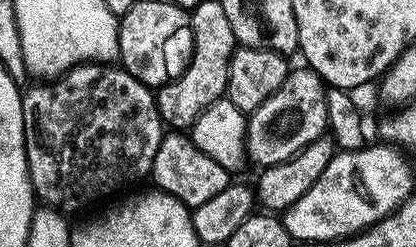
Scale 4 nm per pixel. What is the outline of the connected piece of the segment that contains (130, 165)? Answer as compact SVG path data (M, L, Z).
M112 62L75 64L68 72L27 88L23 89L20 101L28 177L33 193L39 199L41 196L47 207L71 214L90 207L92 199L123 193L128 190L123 188L151 173L158 146L166 135L166 125L156 109L156 92L138 82L123 66Z

